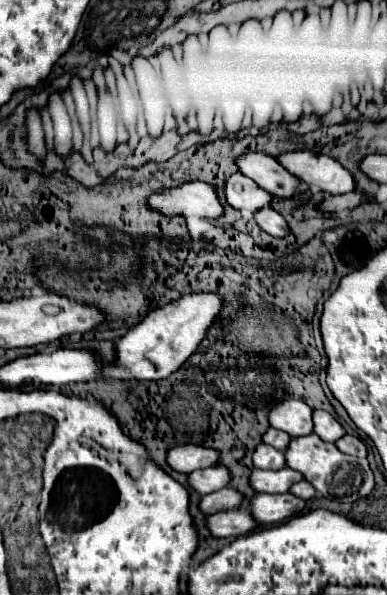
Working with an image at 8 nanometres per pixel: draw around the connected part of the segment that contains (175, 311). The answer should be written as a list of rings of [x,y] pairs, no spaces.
[[[189,292],[181,298],[153,310],[143,322],[131,328],[117,342],[117,364],[103,368],[103,378],[129,378],[135,380],[163,380],[173,374],[205,340],[207,332],[219,322],[223,310],[223,296],[217,292]]]

